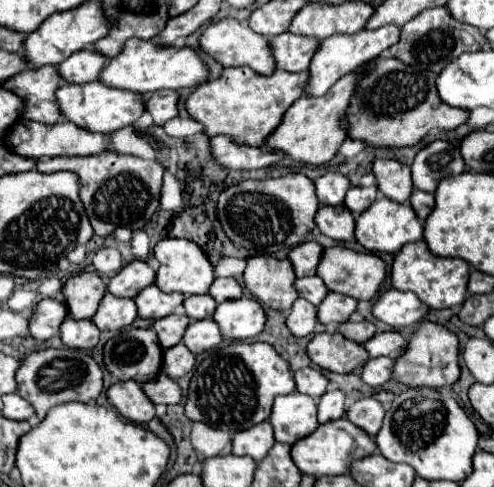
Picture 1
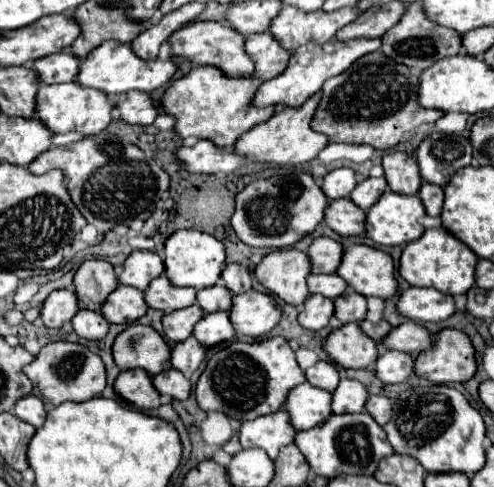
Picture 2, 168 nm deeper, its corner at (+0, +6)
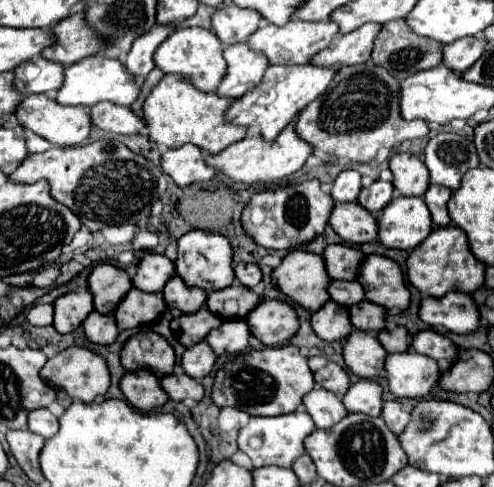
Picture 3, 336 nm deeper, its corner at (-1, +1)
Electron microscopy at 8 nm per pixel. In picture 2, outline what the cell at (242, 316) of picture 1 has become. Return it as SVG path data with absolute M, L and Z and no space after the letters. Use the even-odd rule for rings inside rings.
M248 291L234 297L230 317L232 323L236 325L238 335L262 337L278 325L282 309L272 295L260 291Z

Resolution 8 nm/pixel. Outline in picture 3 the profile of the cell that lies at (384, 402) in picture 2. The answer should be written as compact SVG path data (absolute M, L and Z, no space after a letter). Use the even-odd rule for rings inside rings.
M391 400L391 402L383 402L381 418L389 426L389 430L393 430L393 434L399 434L409 422L409 412L405 412L397 400Z

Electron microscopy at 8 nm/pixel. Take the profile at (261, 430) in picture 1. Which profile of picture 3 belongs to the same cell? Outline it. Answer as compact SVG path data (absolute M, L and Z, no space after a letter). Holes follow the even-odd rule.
M295 410L291 414L273 418L251 418L245 428L239 430L239 450L243 450L255 468L259 466L283 466L289 468L301 454L305 454L303 438L315 430L311 416L305 410Z

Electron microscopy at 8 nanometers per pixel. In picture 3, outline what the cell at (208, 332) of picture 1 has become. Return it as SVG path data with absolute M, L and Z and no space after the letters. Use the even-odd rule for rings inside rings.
M223 320L217 330L211 330L205 342L213 348L217 356L221 354L239 354L247 348L249 328L245 320Z

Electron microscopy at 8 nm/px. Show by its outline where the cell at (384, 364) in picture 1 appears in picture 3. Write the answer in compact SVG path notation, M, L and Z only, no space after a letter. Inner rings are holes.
M401 352L401 354L387 354L385 372L389 390L397 398L421 398L437 384L441 368L429 356L421 356L415 352Z

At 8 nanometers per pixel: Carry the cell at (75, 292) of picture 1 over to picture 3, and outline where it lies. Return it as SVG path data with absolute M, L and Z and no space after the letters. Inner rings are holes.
M99 264L87 278L89 292L93 296L93 308L99 314L111 314L125 292L131 290L131 278L125 270L113 264Z

